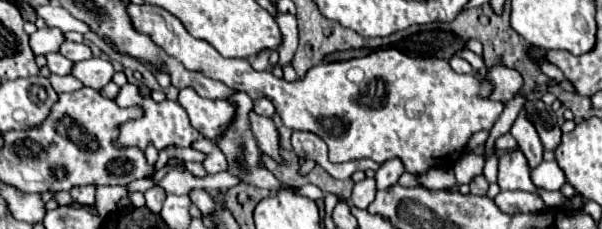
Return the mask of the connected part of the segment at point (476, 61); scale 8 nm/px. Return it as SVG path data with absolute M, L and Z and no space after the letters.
M463 49L458 54L463 59L467 60L472 65L474 70L486 71L486 65L484 63L482 56L478 56L468 49Z

